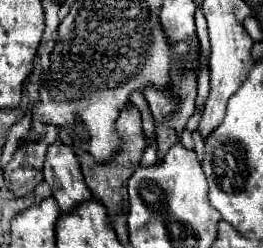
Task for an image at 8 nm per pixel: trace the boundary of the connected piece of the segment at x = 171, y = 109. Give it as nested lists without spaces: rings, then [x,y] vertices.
[[[175,71],[173,79],[173,89],[145,89],[145,99],[151,107],[157,127],[157,163],[163,161],[171,145],[179,143],[179,135],[195,111],[197,81],[193,73],[179,75]]]

